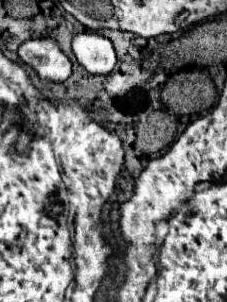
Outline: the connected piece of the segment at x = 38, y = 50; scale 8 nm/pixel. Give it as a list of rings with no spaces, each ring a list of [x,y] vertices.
[[[39,38],[39,40],[27,40],[19,46],[19,58],[31,66],[41,80],[51,82],[65,82],[73,68],[69,58],[59,50],[57,42],[51,38]]]

